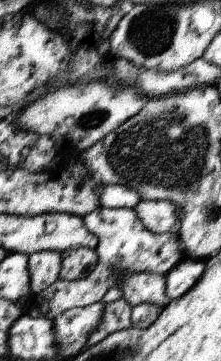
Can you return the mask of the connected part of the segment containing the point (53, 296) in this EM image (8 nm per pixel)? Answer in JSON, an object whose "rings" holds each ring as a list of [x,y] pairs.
{"rings":[[[96,208],[83,215],[85,229],[98,240],[95,247],[97,263],[85,278],[58,279],[37,294],[29,293],[20,306],[22,314],[29,317],[53,317],[72,308],[81,308],[98,303],[108,289],[118,287],[121,279],[129,273],[153,273],[165,276],[180,260],[184,259],[183,246],[176,234],[153,234],[147,231],[131,208]]]}

